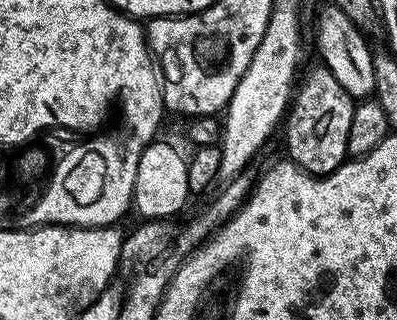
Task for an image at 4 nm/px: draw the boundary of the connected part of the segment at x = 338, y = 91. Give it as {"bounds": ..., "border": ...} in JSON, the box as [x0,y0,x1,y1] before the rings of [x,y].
{"bounds":[285,65,355,175],"border":[[[315,65],[293,92],[292,102],[285,114],[286,151],[289,162],[310,175],[330,175],[347,162],[348,129],[352,125],[355,100],[332,77],[326,67]]]}

